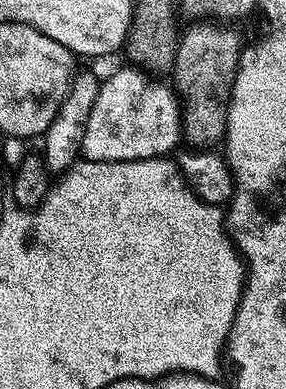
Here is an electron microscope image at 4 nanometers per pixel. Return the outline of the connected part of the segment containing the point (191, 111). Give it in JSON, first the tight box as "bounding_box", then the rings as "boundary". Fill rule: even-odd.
{"bounding_box":[171,22,243,149],"boundary":[[[201,22],[205,23],[184,28],[171,73],[177,81],[183,139],[193,149],[205,149],[217,140],[224,140],[225,126],[229,123],[229,99],[243,50],[243,42],[235,32],[216,31],[212,22]]]}

